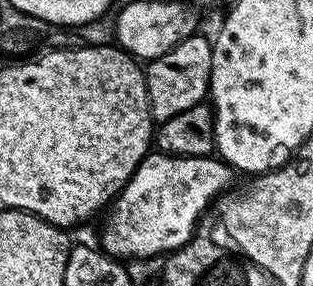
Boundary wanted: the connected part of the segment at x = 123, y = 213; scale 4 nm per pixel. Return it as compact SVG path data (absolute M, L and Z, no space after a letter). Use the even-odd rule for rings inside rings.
M152 151L135 167L129 182L119 191L113 207L110 209L111 221L103 228L101 247L113 257L130 262L140 258L162 257L185 247L195 235L201 217L212 207L213 201L220 194L226 193L237 179L235 169L224 160L209 156L168 156L166 152Z

